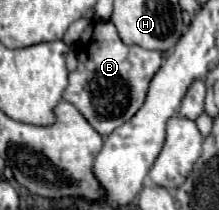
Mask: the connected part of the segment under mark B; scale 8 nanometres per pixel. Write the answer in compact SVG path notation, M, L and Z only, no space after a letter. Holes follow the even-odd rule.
M97 19L85 27L77 43L77 57L79 65L69 73L69 85L81 89L75 99L77 109L99 135L109 135L139 111L139 107L145 103L149 81L163 61L159 51L149 51L139 45L125 45L111 21ZM113 89L117 89L119 95L115 95Z

